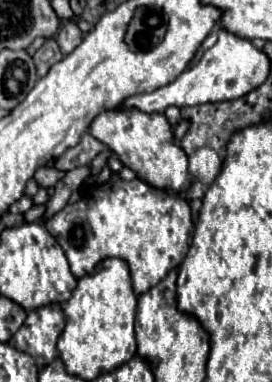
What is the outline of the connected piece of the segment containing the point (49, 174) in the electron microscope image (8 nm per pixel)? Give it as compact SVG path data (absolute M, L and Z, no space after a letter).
M43 166L43 168L39 168L39 170L35 172L35 176L33 176L33 178L37 180L37 184L39 184L39 186L49 188L49 186L55 186L55 184L57 184L57 180L59 180L59 172L57 172L55 168Z

